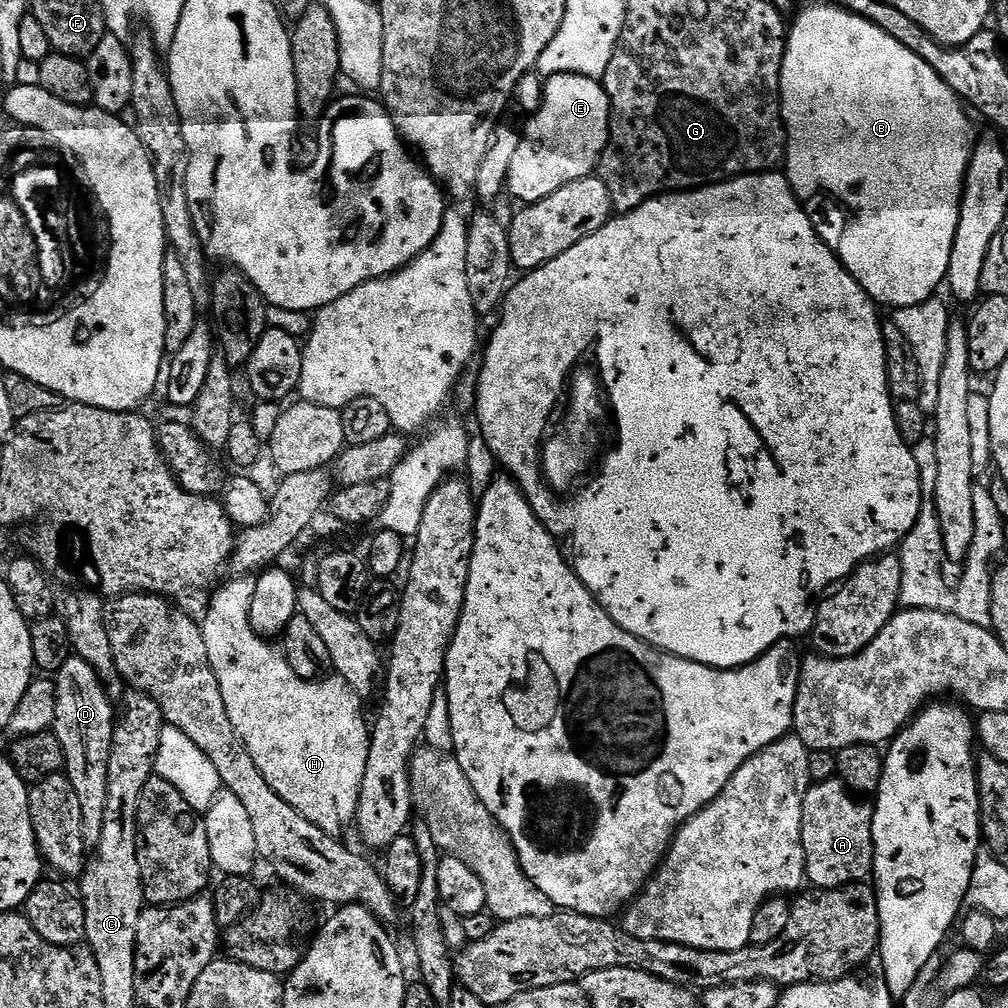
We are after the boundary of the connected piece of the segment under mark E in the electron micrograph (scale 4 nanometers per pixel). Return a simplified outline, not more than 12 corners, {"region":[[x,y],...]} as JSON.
{"region":[[595,76],[543,81],[511,159],[521,205],[597,171],[610,102]]}

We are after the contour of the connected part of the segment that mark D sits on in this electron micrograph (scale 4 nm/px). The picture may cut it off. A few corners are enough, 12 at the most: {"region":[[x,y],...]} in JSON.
{"region":[[78,655],[54,674],[64,766],[100,841],[118,712]]}

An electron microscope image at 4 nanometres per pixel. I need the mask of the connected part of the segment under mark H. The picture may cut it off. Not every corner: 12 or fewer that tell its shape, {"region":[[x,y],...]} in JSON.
{"region":[[256,576],[208,604],[206,654],[262,778],[353,827],[369,721],[253,629]]}

